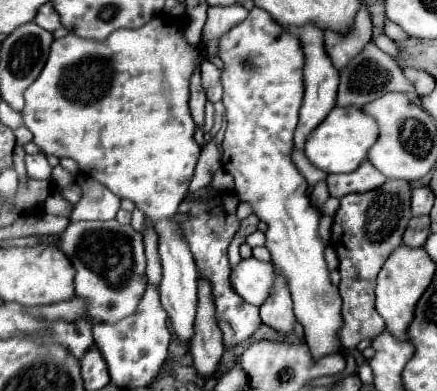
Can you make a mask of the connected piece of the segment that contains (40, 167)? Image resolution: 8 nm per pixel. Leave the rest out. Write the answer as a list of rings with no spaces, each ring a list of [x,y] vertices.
[[[42,153],[40,155],[26,155],[24,163],[26,163],[28,177],[32,177],[32,179],[50,179],[52,177],[52,167],[48,165],[48,161]]]

